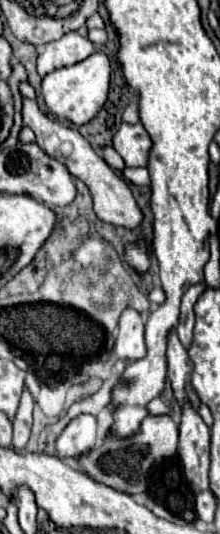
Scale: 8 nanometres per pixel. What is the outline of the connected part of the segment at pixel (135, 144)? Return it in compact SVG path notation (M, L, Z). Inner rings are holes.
M123 122L113 138L113 148L121 154L121 158L125 160L125 164L129 168L147 166L151 146L153 146L153 142L141 122L137 122L137 124Z

